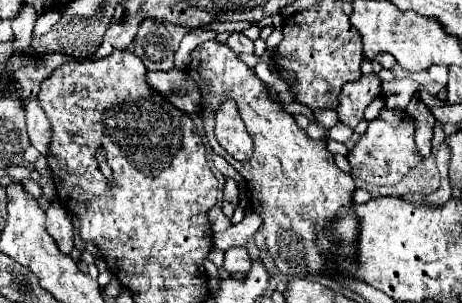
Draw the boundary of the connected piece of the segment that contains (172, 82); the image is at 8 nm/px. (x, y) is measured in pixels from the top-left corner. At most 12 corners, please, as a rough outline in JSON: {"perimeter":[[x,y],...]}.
{"perimeter":[[148,71],[150,87],[186,113],[200,111],[186,71]]}

